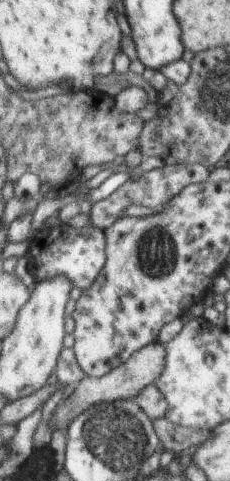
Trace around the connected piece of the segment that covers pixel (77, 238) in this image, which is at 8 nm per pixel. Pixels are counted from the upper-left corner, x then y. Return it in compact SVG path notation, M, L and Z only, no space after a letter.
M89 224L82 229L61 225L55 229L44 228L36 234L30 252L34 257L36 275L39 280L53 278L60 274L66 274L72 278L74 286L81 290L87 290L105 266L106 238L102 229Z

